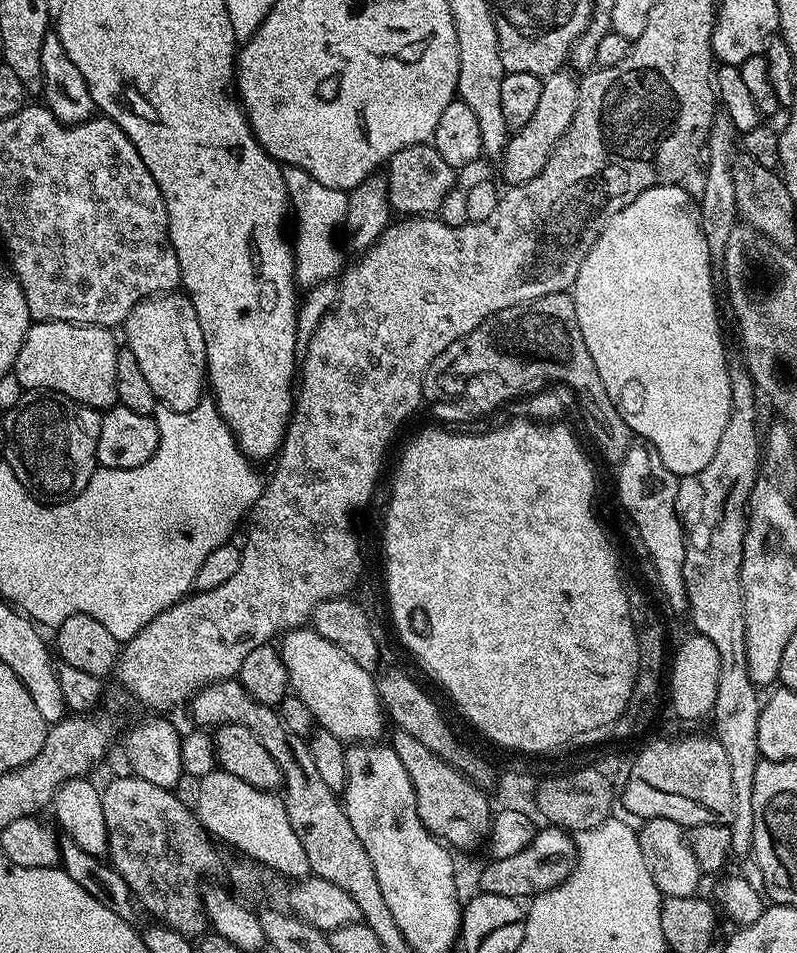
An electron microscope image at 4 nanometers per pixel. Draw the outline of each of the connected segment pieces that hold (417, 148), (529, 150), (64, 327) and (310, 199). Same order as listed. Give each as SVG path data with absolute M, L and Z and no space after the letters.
M431 143L415 144L406 146L406 150L398 150L386 165L391 211L408 218L424 218L429 214L439 213L443 199L457 187L456 176L457 169L452 168L450 162L446 162L446 158L442 158L442 154L438 154L438 150Z
M571 71L551 72L550 75L543 77L543 81L542 98L538 98L538 110L534 110L534 115L530 122L526 122L526 126L515 129L509 135L508 144L504 147L502 163L504 176L508 179L509 185L530 182L530 178L534 178L544 169L550 154L554 154L560 139L566 134L574 118L574 110L578 106L580 86L577 77Z
M42 320L33 323L28 329L26 338L22 342L22 350L18 350L18 358L16 359L16 367L14 374L18 378L21 386L31 386L36 390L51 390L53 392L61 392L64 396L69 396L78 401L79 404L85 404L97 410L107 410L117 403L116 383L114 382L114 366L116 365L116 353L118 351L118 343L114 337L113 329L101 328L99 324L71 324L70 322L62 322L61 320Z
M291 166L284 168L284 181L291 211L296 211L294 255L297 285L309 290L324 281L335 281L342 268L338 233L343 229L346 218L348 192L322 186L322 182L318 182L312 176L305 176L301 168Z

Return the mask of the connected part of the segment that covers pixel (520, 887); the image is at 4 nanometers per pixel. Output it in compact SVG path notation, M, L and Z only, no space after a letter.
M544 826L532 837L526 850L518 850L518 854L510 858L489 859L488 865L480 872L480 892L502 894L512 900L523 901L525 898L540 896L557 888L568 879L569 874L576 868L576 842L563 828Z

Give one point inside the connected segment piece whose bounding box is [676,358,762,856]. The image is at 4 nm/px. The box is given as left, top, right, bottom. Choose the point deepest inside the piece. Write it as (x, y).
(712, 503)

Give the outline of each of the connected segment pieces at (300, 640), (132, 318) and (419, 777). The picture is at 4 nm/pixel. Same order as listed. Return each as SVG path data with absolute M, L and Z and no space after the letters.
M311 627L293 628L278 640L280 661L288 671L291 691L306 706L323 731L345 742L376 742L386 725L386 711L376 690L376 680L367 668L358 666L337 644L326 642Z
M183 291L166 292L159 296L147 296L124 319L122 331L126 346L138 361L138 367L150 382L157 401L176 412L189 412L198 406L206 392L206 342L202 326L198 326L198 314Z
M399 730L393 731L393 733L390 746L398 754L398 758L402 758L402 762L410 774L416 791L418 818L422 822L422 826L426 826L426 830L443 841L449 849L476 848L479 844L481 847L488 839L488 830L492 827L494 815L493 809L488 809L487 798L480 793L483 792L481 785L475 784L469 776L463 776L450 762L438 758L438 754L434 754L434 750L430 750L430 746L422 746L422 742L418 742L418 738L413 738L411 734Z

